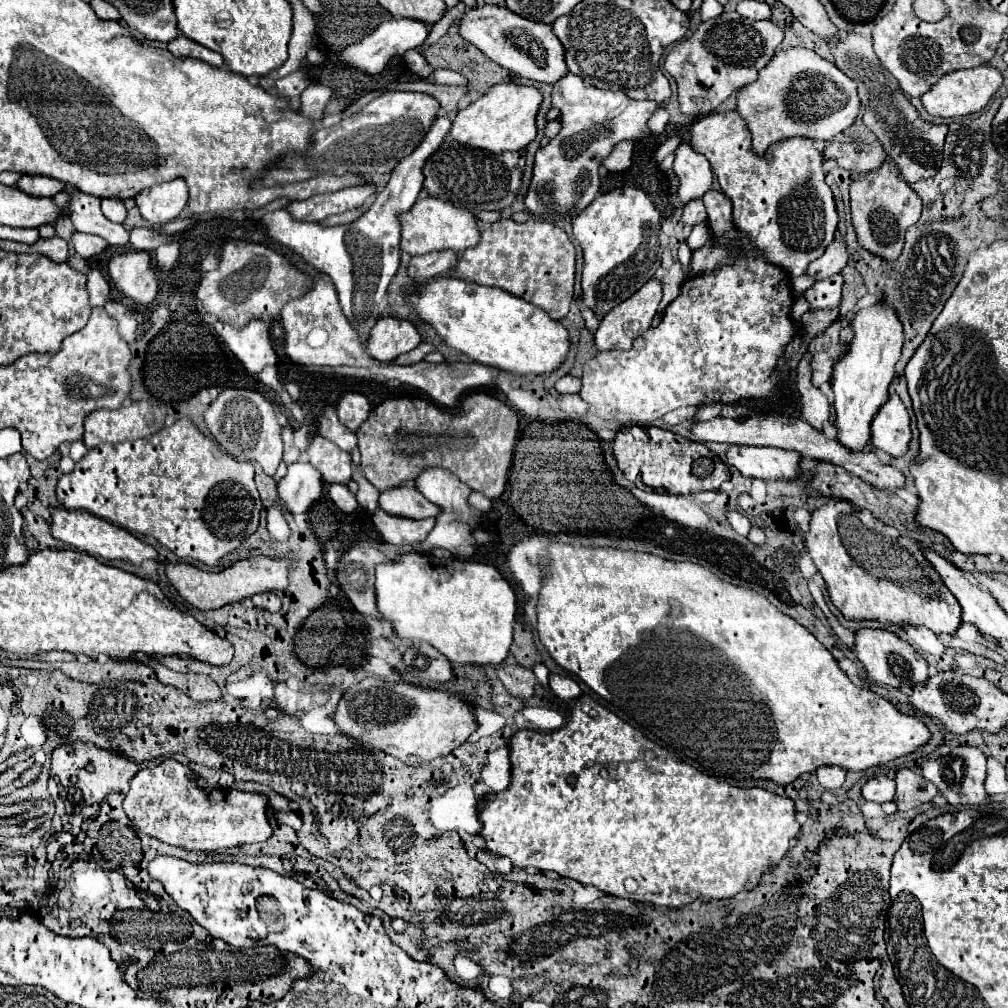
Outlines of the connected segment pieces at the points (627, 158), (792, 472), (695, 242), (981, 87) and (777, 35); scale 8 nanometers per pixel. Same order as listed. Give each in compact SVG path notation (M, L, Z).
M619 142L613 152L603 160L603 166L609 172L621 172L631 166L631 152L633 152L633 142Z
M729 446L727 462L735 466L745 478L761 480L793 480L799 474L801 454L781 450L781 448L761 448L761 446Z
M699 222L699 224L693 226L693 232L691 232L691 236L687 238L687 244L689 244L691 250L695 250L695 248L703 246L703 244L709 240L709 236L711 236L711 230L707 228L707 224L705 224L705 222Z
M977 66L971 70L955 70L949 72L945 76L939 78L939 82L921 96L925 110L931 116L941 116L941 118L957 118L957 116L965 116L965 114L973 114L979 112L987 106L987 102L991 100L991 96L1001 88L1003 76L997 68L993 66Z
M723 12L715 20L703 22L697 32L673 46L665 58L665 70L679 86L679 106L683 114L707 116L741 86L755 82L757 72L771 60L783 40L783 30L769 20L747 26L737 12Z

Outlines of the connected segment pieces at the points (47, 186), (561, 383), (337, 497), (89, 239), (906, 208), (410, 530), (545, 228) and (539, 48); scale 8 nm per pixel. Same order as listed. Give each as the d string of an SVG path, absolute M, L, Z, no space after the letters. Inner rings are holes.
M21 176L15 186L21 188L21 192L25 192L29 196L37 196L37 198L55 196L57 192L61 192L65 188L63 182L57 182L53 178L43 178L43 176Z
M568 374L559 379L554 387L560 394L576 394L580 390L580 380Z
M331 484L329 486L329 496L331 500L343 510L343 512L357 512L359 510L359 502L355 498L355 492L351 492L347 486L343 484Z
M73 232L71 244L75 248L75 254L81 258L91 258L107 248L102 237L94 234L83 234L83 232Z
M885 160L881 168L867 172L867 176L853 180L849 186L849 194L851 216L859 244L873 254L881 254L885 260L895 260L901 254L905 230L921 216L921 198L905 180L899 178L899 172L891 168L889 160Z
M377 508L371 514L371 520L373 520L377 532L383 536L383 540L391 542L395 546L423 542L425 536L433 530L433 526L437 522L435 518L429 518L429 520L405 520L403 516L389 516L381 508Z
M531 218L523 224L499 220L487 226L475 248L463 252L457 264L457 278L483 286L499 286L525 302L539 306L551 318L567 316L575 284L575 246L569 236L543 218Z
M483 4L465 12L461 18L459 32L467 42L475 44L493 62L515 72L521 78L527 78L533 82L555 84L557 80L569 74L567 64L565 64L565 50L559 38L553 34L551 26L525 20L505 6Z

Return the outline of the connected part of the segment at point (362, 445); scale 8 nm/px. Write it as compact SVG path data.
M489 394L467 396L459 414L445 412L445 408L421 398L391 398L379 404L357 432L361 468L377 490L387 490L403 480L415 480L413 476L425 466L439 466L453 472L471 490L497 498L505 490L517 430L515 410Z

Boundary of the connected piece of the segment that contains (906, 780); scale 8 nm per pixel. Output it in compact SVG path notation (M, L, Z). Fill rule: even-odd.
M911 768L897 770L895 782L897 782L897 792L893 802L897 804L899 810L911 810L923 802L933 800L933 796L937 794L937 788Z

